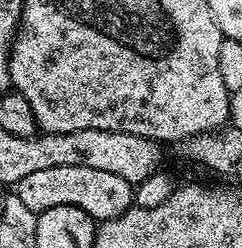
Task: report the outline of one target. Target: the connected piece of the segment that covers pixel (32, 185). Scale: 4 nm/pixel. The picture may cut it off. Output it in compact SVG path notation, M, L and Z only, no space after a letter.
M61 165L53 169L41 169L37 173L29 173L17 185L17 194L29 209L36 213L45 209L53 209L53 205L73 205L79 207L85 213L89 213L96 221L106 221L115 219L118 215L124 215L133 206L133 184L125 181L125 177L119 177L117 173L107 173L105 169L93 169L92 167L82 167L81 165Z

